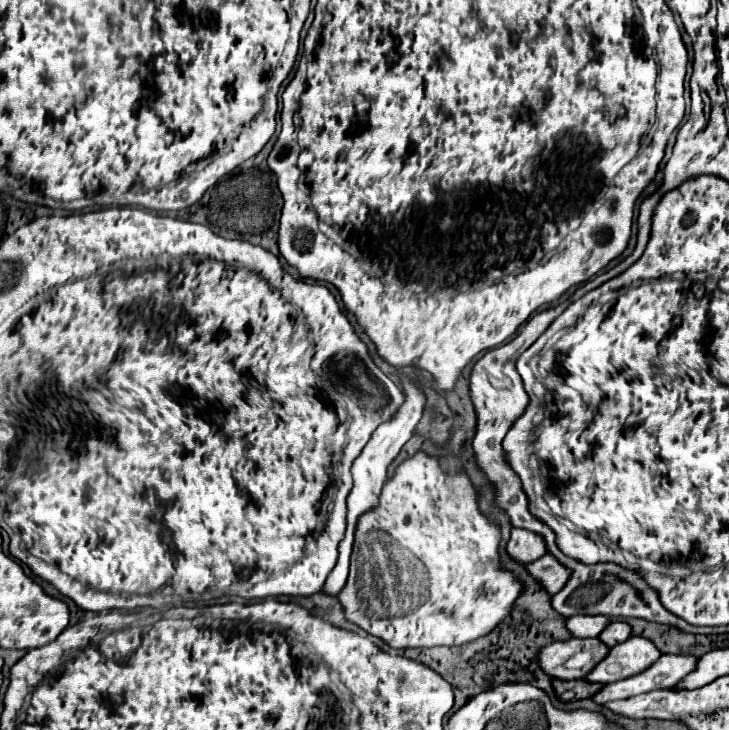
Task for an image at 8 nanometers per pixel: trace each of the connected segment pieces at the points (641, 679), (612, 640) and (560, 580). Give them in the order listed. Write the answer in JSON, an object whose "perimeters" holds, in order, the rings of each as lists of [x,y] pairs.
{"perimeters":[[[[662,655],[652,667],[646,671],[622,679],[618,683],[604,685],[592,701],[604,705],[614,699],[628,699],[640,693],[648,693],[654,689],[672,689],[678,681],[682,681],[696,667],[696,657],[690,655]]],[[[624,621],[608,623],[608,627],[604,627],[604,631],[598,635],[598,639],[608,647],[614,647],[616,643],[626,641],[628,637],[630,637],[630,625],[626,625]]],[[[544,555],[540,557],[538,561],[534,561],[532,565],[526,567],[526,571],[536,579],[540,581],[540,585],[544,585],[544,589],[548,591],[548,595],[556,595],[568,581],[570,577],[570,571],[560,565],[552,555]]]]}

